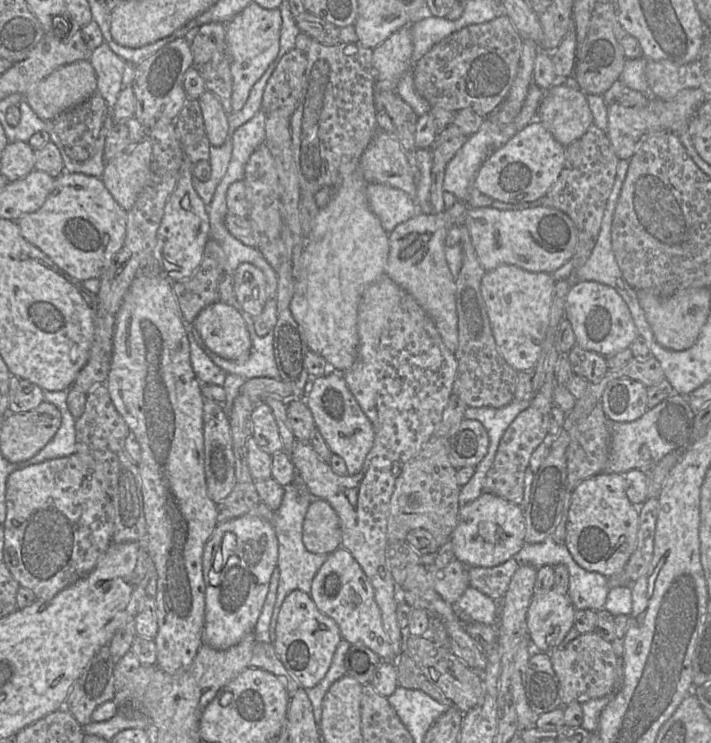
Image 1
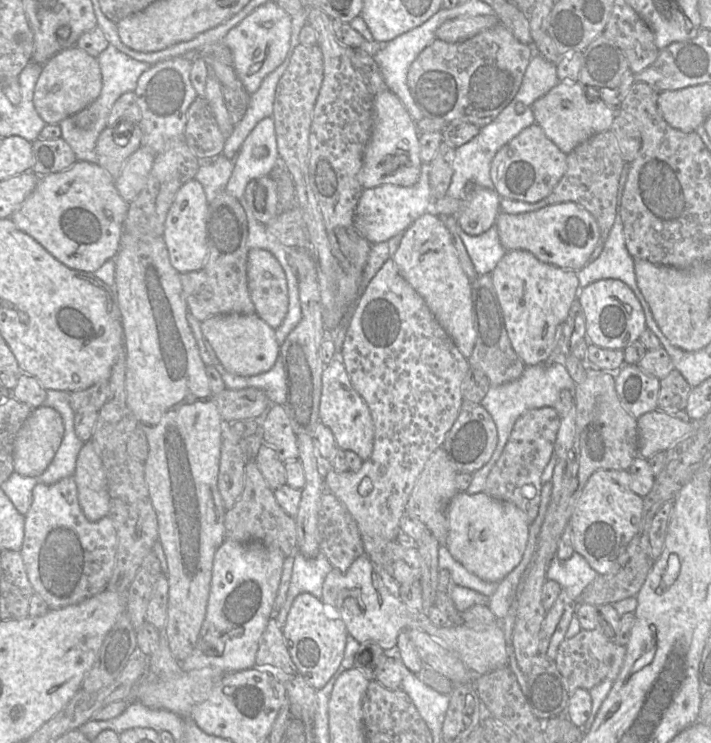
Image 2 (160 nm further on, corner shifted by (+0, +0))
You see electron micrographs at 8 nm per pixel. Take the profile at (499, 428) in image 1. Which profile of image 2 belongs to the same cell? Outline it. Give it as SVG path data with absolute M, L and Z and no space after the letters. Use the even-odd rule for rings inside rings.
M561 360L525 366L518 379L499 386L491 386L480 404L491 415L497 429L498 441L492 455L502 454L513 426L522 414L532 409L553 408L559 393L564 389L574 392L576 385Z

